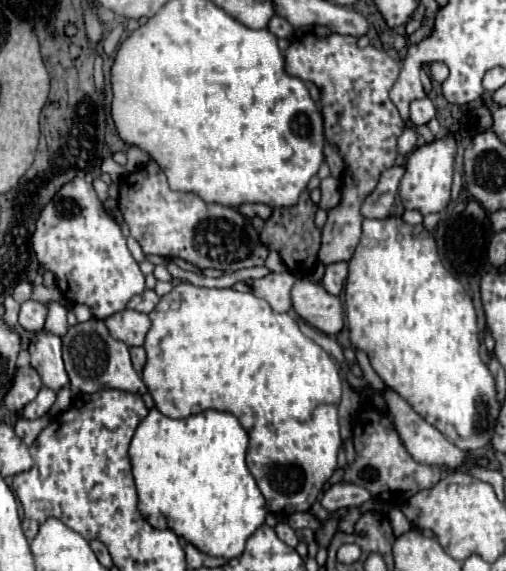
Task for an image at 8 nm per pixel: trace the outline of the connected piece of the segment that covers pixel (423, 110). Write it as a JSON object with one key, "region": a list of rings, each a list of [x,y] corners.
{"region":[[[428,97],[416,99],[410,103],[410,119],[416,125],[426,125],[434,117],[434,105]]]}

